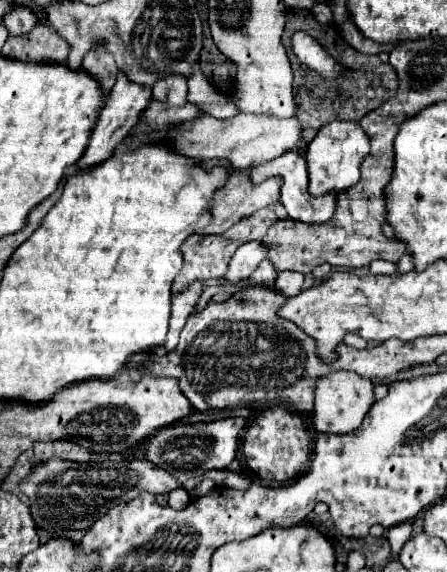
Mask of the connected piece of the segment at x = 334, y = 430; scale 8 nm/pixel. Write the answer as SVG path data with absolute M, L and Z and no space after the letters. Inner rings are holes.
M332 372L322 376L316 384L314 400L314 426L318 432L328 434L348 434L362 424L362 418L368 414L374 398L374 382L358 376L356 372Z

